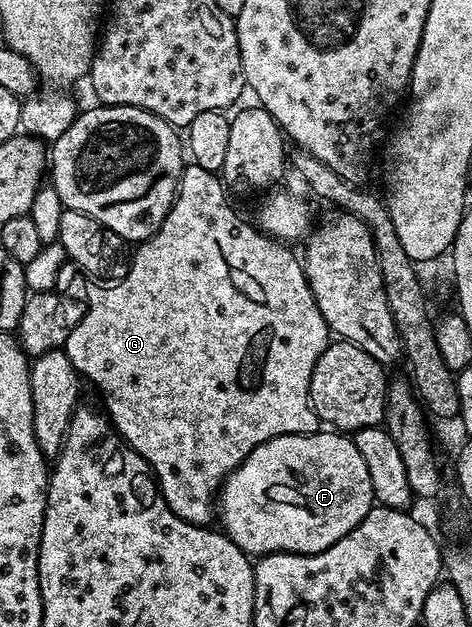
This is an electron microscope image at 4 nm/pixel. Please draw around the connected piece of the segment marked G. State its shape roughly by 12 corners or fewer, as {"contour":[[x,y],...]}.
{"contour":[[192,162],[64,351],[181,520],[319,431],[293,247]]}

